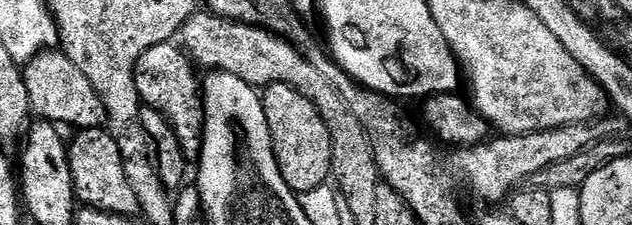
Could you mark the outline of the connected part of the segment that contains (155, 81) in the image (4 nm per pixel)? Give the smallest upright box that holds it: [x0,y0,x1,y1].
[137,42,205,161]

